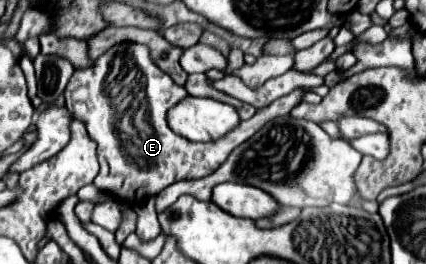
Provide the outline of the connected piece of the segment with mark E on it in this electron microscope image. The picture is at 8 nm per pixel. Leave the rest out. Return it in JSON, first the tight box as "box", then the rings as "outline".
{"box":[65,44,305,208],"outline":[[[117,44],[95,60],[93,68],[75,70],[65,88],[65,106],[73,112],[75,120],[81,120],[89,138],[97,142],[99,174],[95,186],[103,192],[111,192],[119,204],[135,208],[145,202],[147,196],[157,196],[169,184],[185,178],[203,178],[213,174],[227,156],[257,130],[261,130],[273,118],[289,114],[301,100],[305,90],[293,90],[265,108],[259,108],[253,118],[233,128],[229,136],[215,142],[191,142],[177,136],[167,124],[167,110],[181,102],[187,92],[177,86],[159,66],[151,60],[149,48],[143,44]]]}

